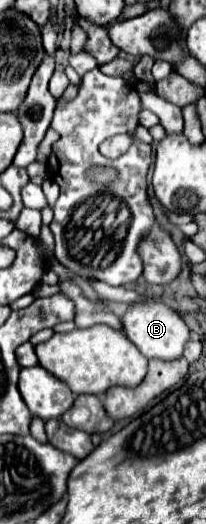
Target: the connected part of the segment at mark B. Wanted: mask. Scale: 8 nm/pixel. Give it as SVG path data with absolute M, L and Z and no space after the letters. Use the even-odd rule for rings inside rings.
M145 301L139 305L131 305L123 315L123 329L125 335L147 359L161 359L161 361L179 359L183 357L183 349L189 341L189 327L181 319L181 315L161 301Z

